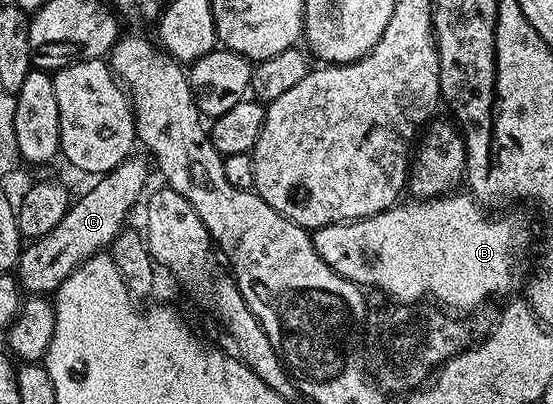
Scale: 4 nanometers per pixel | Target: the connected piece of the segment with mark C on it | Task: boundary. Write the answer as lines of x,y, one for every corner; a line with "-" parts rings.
128,157
124,159
123,162
119,164
119,166
113,168
112,171
107,172
106,175
98,176
98,178
96,178
94,182
92,182
95,184
93,184
92,187
89,188
88,191
85,192
84,195
80,197
80,199
78,196
78,198
76,198
74,202
72,202
71,206
68,207
67,212
65,213
65,217
61,217
61,221
57,221
57,225
53,229
49,229
49,233
45,233
45,237
41,237
40,239
28,242
26,246
24,246
22,250
20,250
19,261
17,264
17,278
19,280
20,288
22,288
22,290
26,292
28,296
33,296
33,295
41,295
44,297
50,296
52,293
55,292
55,290
58,287
60,287
60,285
62,285
65,282
65,280
69,278
71,274
74,273
76,269
78,269
78,267
80,267
80,265
83,264
83,262
86,259
92,259
94,255
98,255
104,249
110,248
111,242
113,242
113,240
115,240
115,238
118,237
120,231
124,230
126,223
123,222
126,221
127,214
129,214
130,211
134,209
135,202
138,201
139,194
142,193
143,186
145,186
147,183
147,167
145,164
142,163
141,160
135,158
136,157

